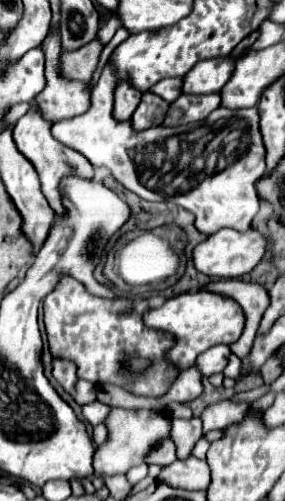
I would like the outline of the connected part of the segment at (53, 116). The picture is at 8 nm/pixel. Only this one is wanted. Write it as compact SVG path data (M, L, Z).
M51 29L47 39L41 45L45 53L45 77L47 87L35 97L43 109L43 117L49 121L71 119L85 113L91 107L91 89L89 83L67 79L61 73L61 35L59 29Z

